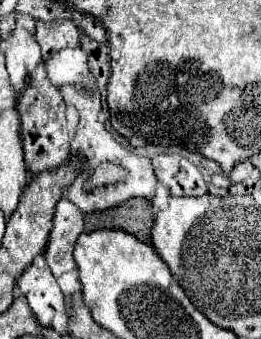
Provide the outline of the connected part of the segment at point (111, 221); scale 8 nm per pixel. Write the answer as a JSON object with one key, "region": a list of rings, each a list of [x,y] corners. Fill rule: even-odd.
{"region":[[[136,197],[114,209],[102,213],[88,213],[84,217],[86,231],[94,229],[122,229],[126,233],[134,233],[140,241],[150,243],[150,229],[154,223],[154,209],[148,199]]]}

